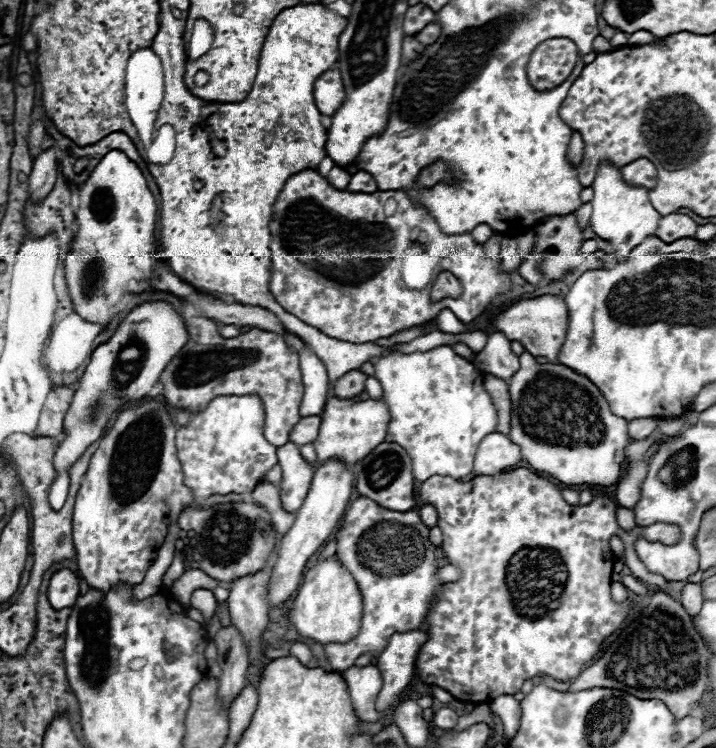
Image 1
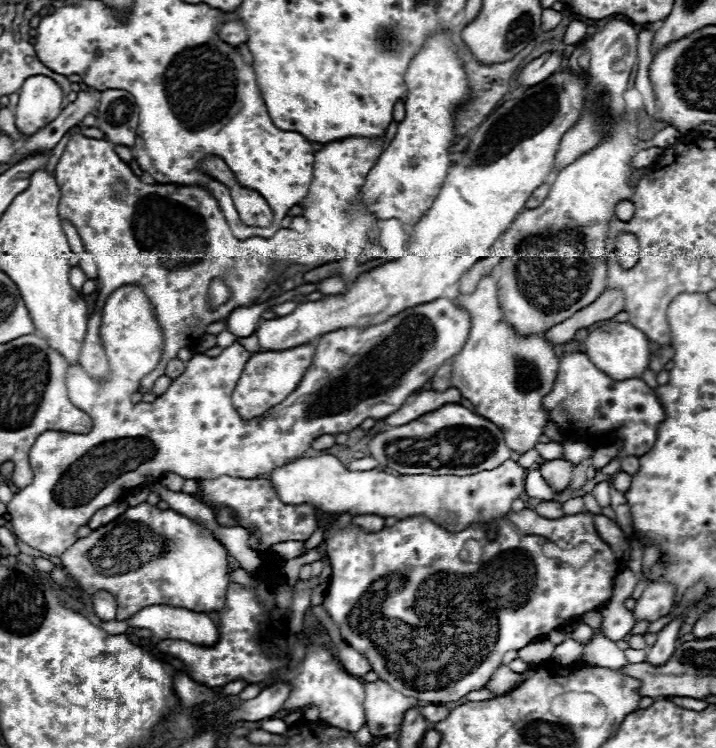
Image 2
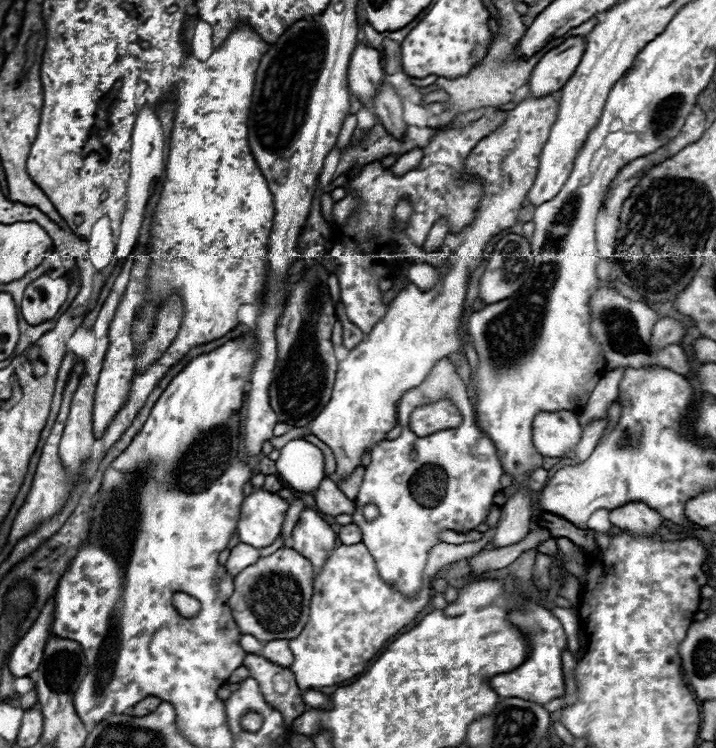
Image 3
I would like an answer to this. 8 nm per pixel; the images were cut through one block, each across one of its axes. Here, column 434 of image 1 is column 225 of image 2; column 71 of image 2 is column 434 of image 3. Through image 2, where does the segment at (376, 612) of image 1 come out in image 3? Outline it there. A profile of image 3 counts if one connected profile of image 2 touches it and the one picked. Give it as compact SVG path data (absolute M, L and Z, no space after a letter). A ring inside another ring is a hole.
M484 534L478 542L466 544L438 544L430 550L428 562L422 574L422 590L414 598L406 598L400 592L390 592L390 584L386 584L378 570L376 562L370 556L368 548L358 542L352 546L340 544L332 556L322 566L320 574L314 580L314 594L310 600L310 616L304 632L290 642L290 650L294 662L290 666L294 680L300 690L334 686L352 676L360 674L376 652L382 650L388 638L396 636L406 624L410 624L428 604L430 600L430 584L432 578L440 572L442 566L470 558L476 552L484 550L490 542L490 536Z

